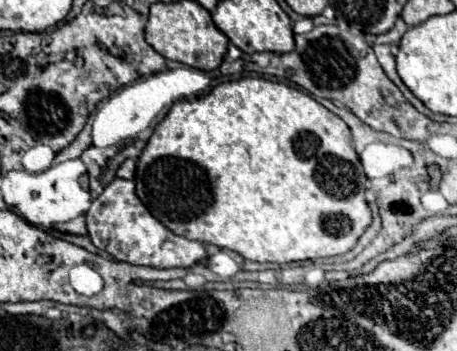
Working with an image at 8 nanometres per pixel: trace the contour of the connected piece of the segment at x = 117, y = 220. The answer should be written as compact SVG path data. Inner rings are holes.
M115 177L103 193L93 199L93 205L87 217L87 231L97 249L107 251L117 261L147 265L147 267L191 267L197 261L205 259L205 245L199 241L191 241L187 237L179 237L171 233L165 225L161 225L137 199L135 183L127 179Z

